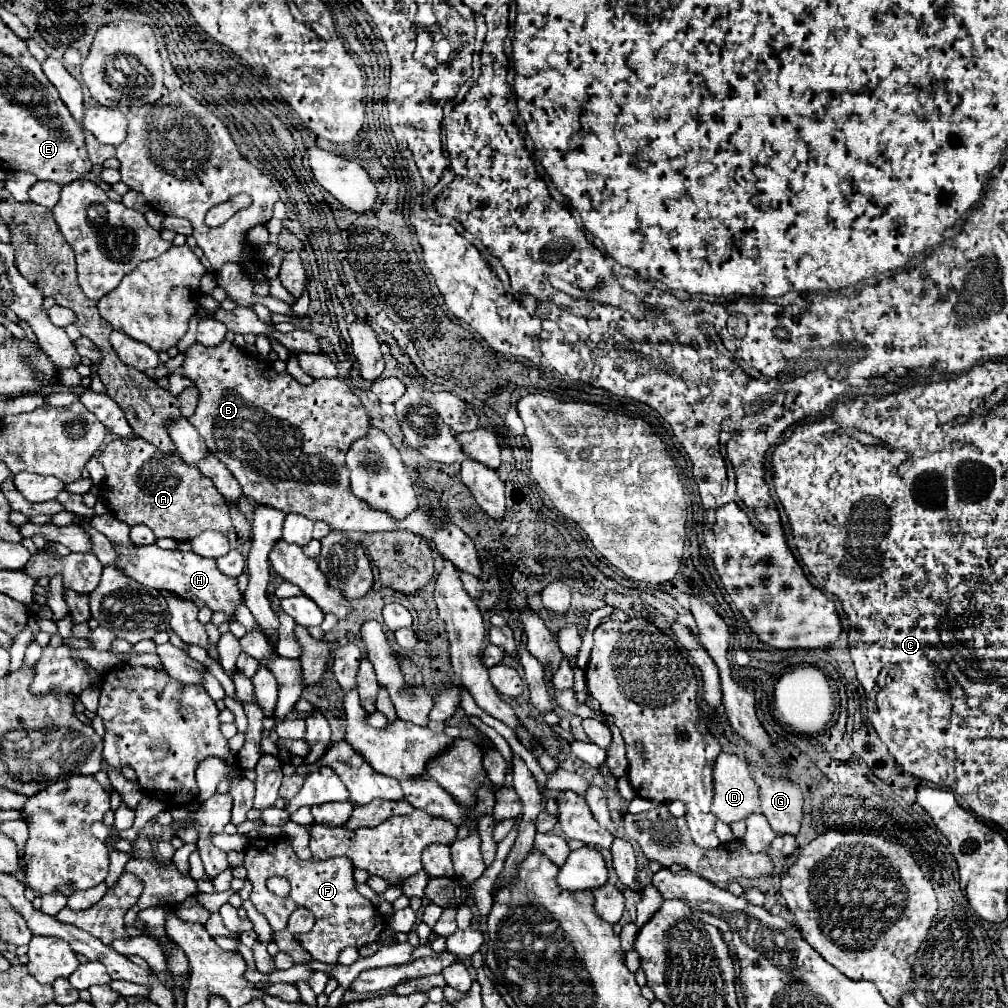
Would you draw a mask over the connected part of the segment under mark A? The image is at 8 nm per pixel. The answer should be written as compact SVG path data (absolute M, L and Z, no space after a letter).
M138 437L116 439L106 445L106 449L100 453L98 461L106 469L106 479L100 485L102 499L106 501L108 511L130 527L148 525L156 537L192 541L198 533L202 533L206 529L226 533L232 525L230 511L228 511L224 497L218 493L218 489L212 485L212 481L200 473L198 467L192 467L192 465L180 461L180 457L166 457L164 453L160 453L154 445L150 445L144 439L138 439Z

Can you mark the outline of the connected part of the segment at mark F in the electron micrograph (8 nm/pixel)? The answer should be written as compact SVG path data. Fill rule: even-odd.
M286 837L278 839L252 839L248 847L244 849L244 867L248 871L248 879L252 881L252 903L258 913L262 913L270 927L274 931L286 929L288 917L292 915L294 909L306 907L312 911L316 917L314 927L308 933L296 933L296 941L312 955L312 959L334 965L338 959L338 953L344 947L362 947L372 941L378 941L380 933L386 929L384 925L384 915L356 891L356 881L354 881L354 865L348 861L348 857L334 857L328 861L316 861L316 859L300 859L292 843ZM268 875L282 875L290 881L292 891L290 897L280 899L272 895L266 889L266 879Z

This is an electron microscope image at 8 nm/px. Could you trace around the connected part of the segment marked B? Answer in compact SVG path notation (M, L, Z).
M226 339L214 347L205 347L194 341L184 351L182 375L192 379L200 391L198 407L194 415L188 417L188 421L198 429L210 453L216 455L232 471L232 475L242 485L244 495L252 497L260 505L268 505L284 513L300 513L312 521L324 521L330 525L330 529L336 531L374 533L408 529L424 537L430 547L438 549L460 571L474 577L482 575L482 561L474 547L474 541L454 523L446 523L444 529L434 529L432 521L428 519L428 513L422 509L416 509L404 521L396 521L384 511L370 509L364 501L352 495L344 455L350 449L352 441L368 435L370 423L364 407L360 405L360 399L348 389L342 379L320 379L312 385L300 385L288 371L276 373L272 365L240 351L234 343Z

